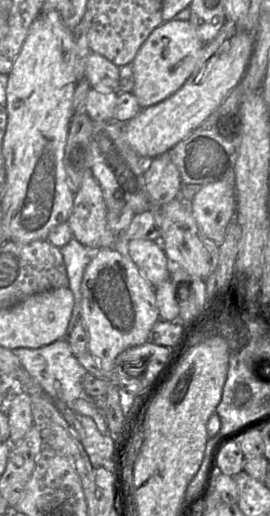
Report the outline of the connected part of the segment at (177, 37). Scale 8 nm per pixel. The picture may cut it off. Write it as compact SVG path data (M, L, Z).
M173 19L155 28L141 45L131 63L134 76L132 94L141 109L164 101L181 88L195 70L204 46L188 20Z

